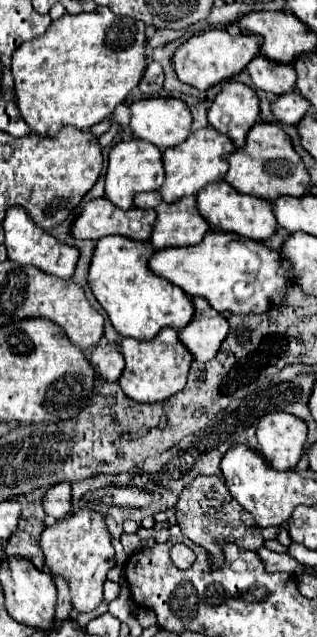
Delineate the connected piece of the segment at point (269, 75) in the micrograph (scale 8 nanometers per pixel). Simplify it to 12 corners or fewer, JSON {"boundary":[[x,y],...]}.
{"boundary":[[256,55],[248,69],[256,89],[274,95],[294,89],[292,65]]}

